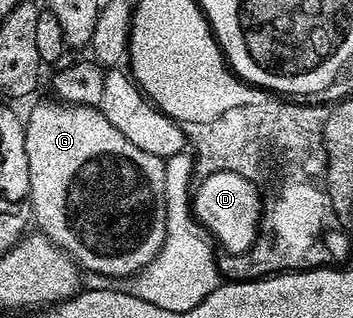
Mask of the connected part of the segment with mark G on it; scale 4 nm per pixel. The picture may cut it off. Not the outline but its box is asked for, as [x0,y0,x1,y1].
[23,101,166,281]

